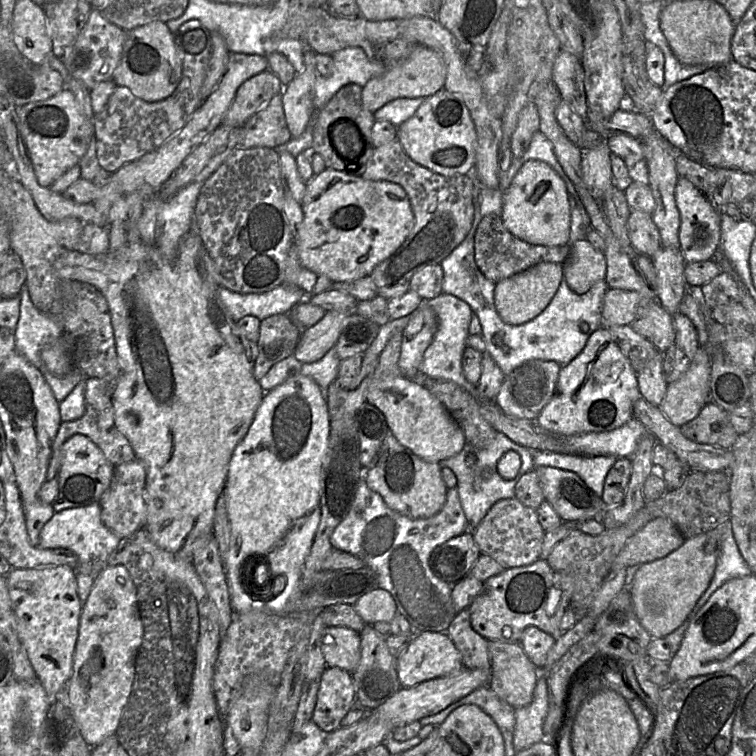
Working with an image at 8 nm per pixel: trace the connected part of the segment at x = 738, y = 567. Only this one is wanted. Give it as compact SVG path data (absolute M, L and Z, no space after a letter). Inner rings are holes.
M729 521L717 526L720 530L720 549L713 577L709 586L698 598L693 609L687 616L691 621L710 596L725 582L733 578L751 574L751 570L742 556Z

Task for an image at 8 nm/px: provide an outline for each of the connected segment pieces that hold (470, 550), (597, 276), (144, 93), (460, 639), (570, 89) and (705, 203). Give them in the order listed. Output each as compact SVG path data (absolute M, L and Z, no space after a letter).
M472 530L437 546L430 556L433 571L447 583L454 585L468 575L481 552Z
M586 239L571 246L570 256L563 265L563 278L577 294L583 294L591 286L606 277L606 259L603 252L594 248Z
M153 21L126 32L121 59L111 79L117 86L127 87L146 102L166 99L182 77L182 60L175 45L174 33L166 22L161 21Z
M468 608L457 613L446 633L460 652L465 667L491 668L488 640L473 629Z
M560 50L553 65L552 81L562 99L573 108L576 114L586 120L587 97L580 59L569 52Z
M678 177L674 193L680 215L679 248L685 263L713 259L719 250L721 238L721 218L718 208L684 177Z

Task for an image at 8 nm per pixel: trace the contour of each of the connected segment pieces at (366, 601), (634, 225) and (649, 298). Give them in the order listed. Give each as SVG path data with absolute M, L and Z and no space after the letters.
M376 588L365 593L353 607L368 625L382 621L390 622L397 612L393 596L382 588Z
M631 210L627 220L627 231L631 246L650 258L660 249L660 235L651 214Z
M652 287L640 291L609 288L603 300L603 321L611 325L630 325L637 318L641 305L657 301Z

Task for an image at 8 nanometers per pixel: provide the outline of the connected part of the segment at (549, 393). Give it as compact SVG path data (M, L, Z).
M530 360L506 376L496 398L496 404L509 416L535 422L552 398L561 365L555 361Z

